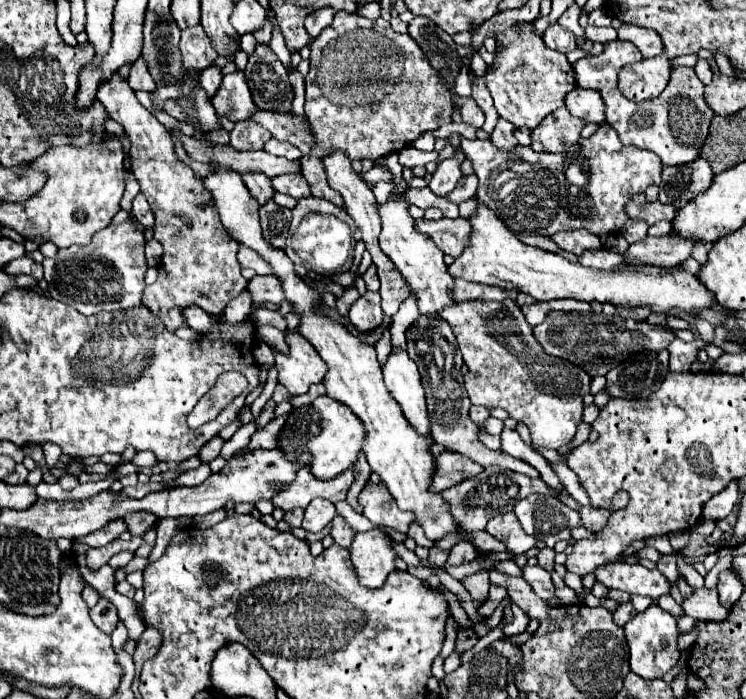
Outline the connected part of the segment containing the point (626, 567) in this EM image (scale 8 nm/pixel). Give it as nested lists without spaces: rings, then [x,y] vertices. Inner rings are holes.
[[[619,562],[599,566],[599,570],[595,570],[595,578],[607,588],[649,596],[655,602],[661,594],[669,594],[669,580],[659,570],[647,570],[641,564]]]

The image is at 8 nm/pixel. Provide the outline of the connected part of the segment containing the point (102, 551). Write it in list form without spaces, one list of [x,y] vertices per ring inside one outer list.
[[[133,536],[129,541],[121,540],[117,538],[115,542],[109,542],[107,546],[103,548],[91,548],[87,550],[87,568],[91,570],[99,570],[103,564],[109,562],[111,556],[115,556],[117,552],[123,552],[123,550],[131,550],[135,552],[143,542],[143,536]]]

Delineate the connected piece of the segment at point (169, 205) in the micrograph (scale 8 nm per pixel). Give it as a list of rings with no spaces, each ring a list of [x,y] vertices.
[[[115,74],[109,82],[101,84],[97,98],[109,116],[125,128],[131,140],[131,172],[141,186],[141,194],[151,204],[155,214],[153,236],[163,246],[161,264],[157,268],[159,276],[155,284],[143,292],[143,306],[159,316],[173,333],[185,324],[181,310],[191,304],[201,306],[209,314],[221,314],[227,302],[241,294],[247,280],[241,276],[237,262],[239,242],[223,230],[219,214],[215,214],[215,206],[211,206],[211,196],[203,190],[203,178],[175,156],[171,134],[141,106],[127,80]]]

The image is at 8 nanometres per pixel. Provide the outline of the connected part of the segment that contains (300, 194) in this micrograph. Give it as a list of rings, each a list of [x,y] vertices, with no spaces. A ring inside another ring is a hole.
[[[283,174],[283,176],[275,176],[271,180],[273,180],[273,186],[275,186],[277,192],[289,194],[295,200],[311,196],[311,188],[309,188],[307,180],[301,174]]]

